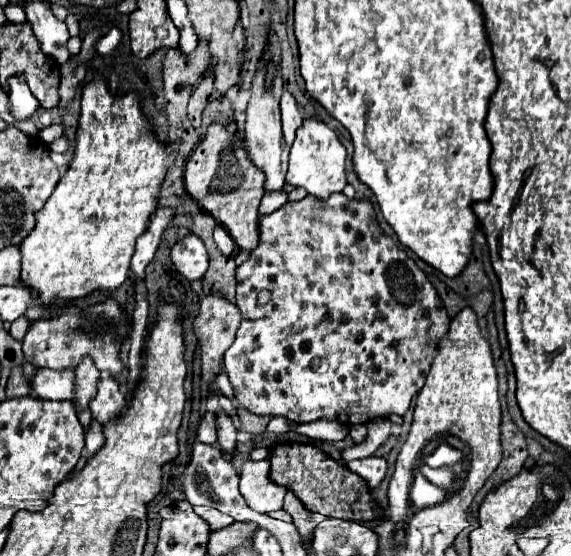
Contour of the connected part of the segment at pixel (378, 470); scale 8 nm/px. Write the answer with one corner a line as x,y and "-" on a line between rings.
369,456
369,458
363,458
363,460
347,462
347,468
349,468
351,472
359,474
359,476
369,484
369,488
375,488
375,486
379,486
381,480
385,478
387,462
385,462
385,458

